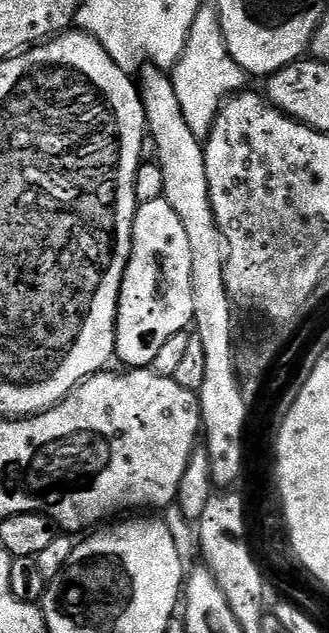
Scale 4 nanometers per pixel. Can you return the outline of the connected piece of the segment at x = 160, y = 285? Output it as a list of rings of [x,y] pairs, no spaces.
[[[164,196],[142,202],[135,216],[133,247],[117,305],[116,361],[126,362],[129,368],[152,367],[159,348],[171,336],[188,331],[192,321],[191,248],[187,232]]]

